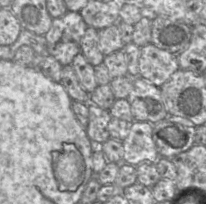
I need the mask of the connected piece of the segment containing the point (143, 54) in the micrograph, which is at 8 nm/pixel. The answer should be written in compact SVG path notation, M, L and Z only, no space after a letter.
M152 43L140 47L139 77L161 87L180 69L177 56Z

